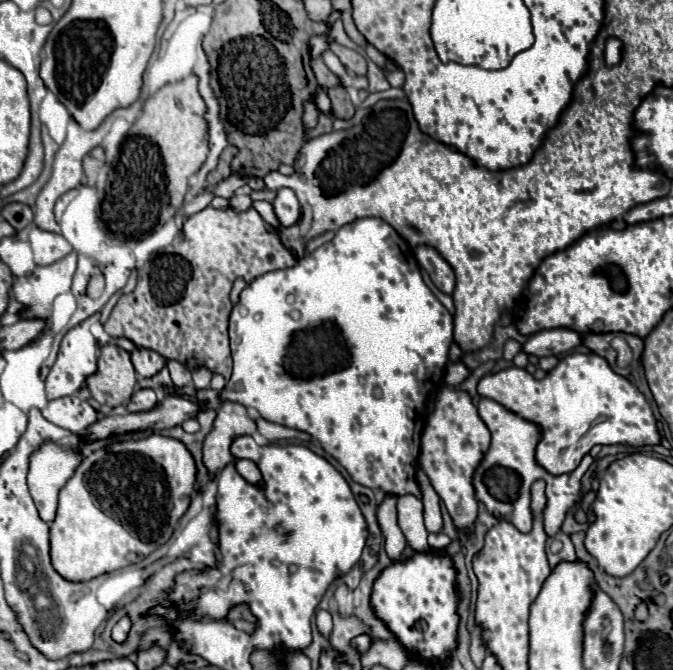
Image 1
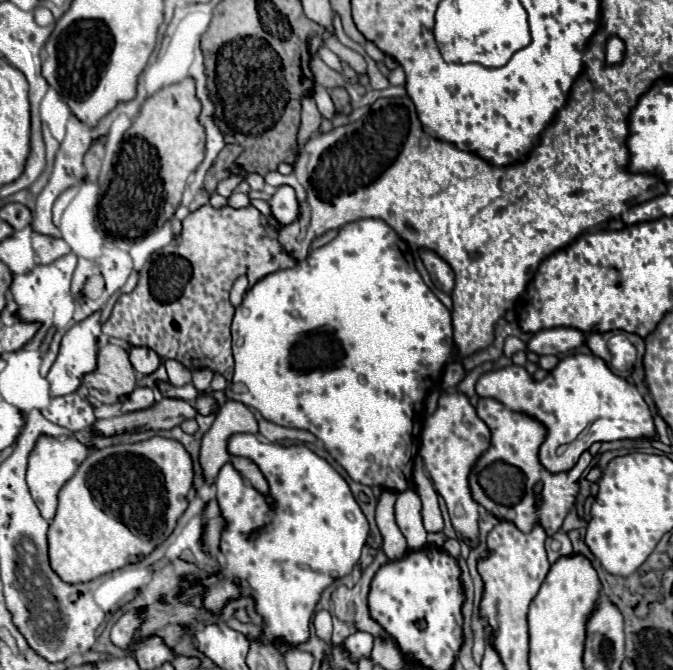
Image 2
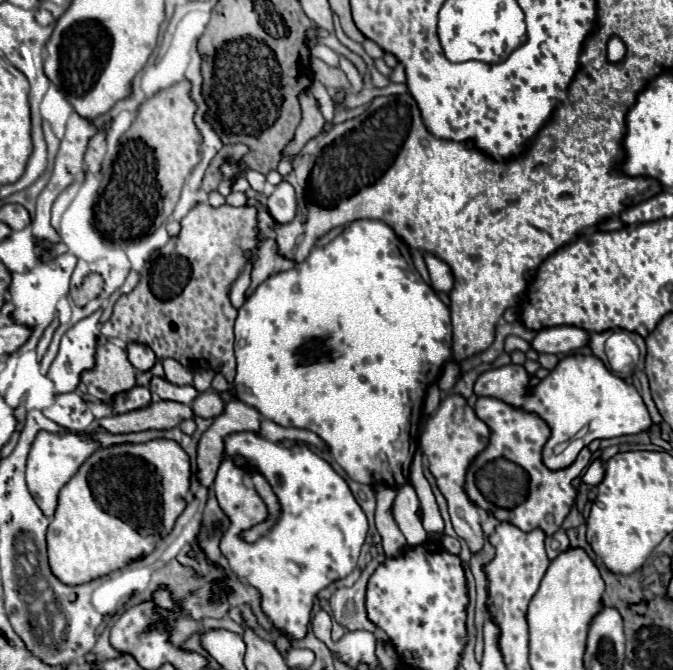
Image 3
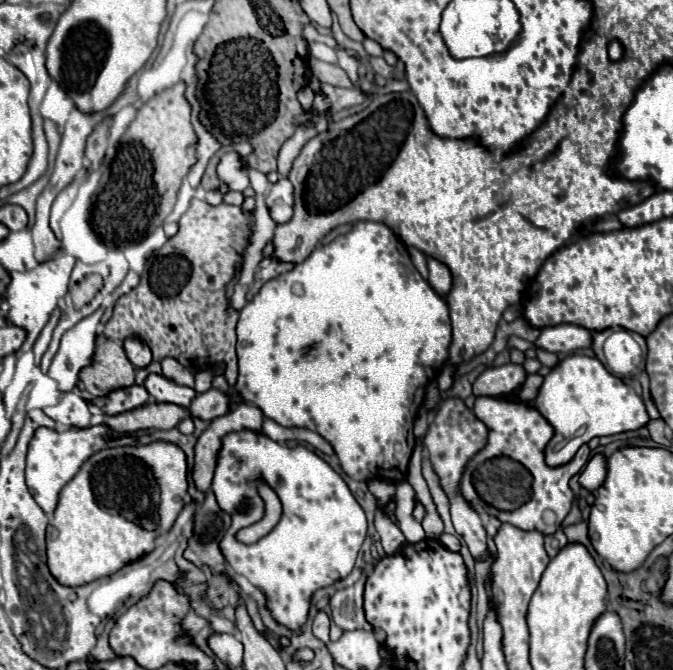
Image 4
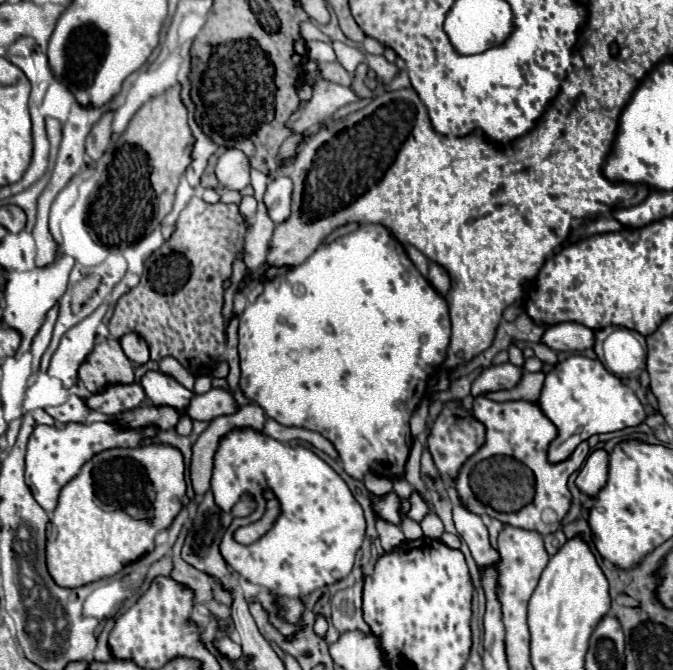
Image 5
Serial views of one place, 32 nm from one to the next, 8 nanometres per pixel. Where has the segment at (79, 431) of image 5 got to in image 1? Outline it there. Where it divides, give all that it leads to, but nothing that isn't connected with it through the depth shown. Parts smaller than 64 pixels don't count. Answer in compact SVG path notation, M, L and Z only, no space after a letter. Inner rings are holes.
M46 442L38 452L32 454L30 472L28 472L28 488L38 508L38 514L44 522L52 522L58 506L58 492L66 484L66 480L74 474L76 466L82 460L80 446L72 446L70 450L60 450L58 444Z

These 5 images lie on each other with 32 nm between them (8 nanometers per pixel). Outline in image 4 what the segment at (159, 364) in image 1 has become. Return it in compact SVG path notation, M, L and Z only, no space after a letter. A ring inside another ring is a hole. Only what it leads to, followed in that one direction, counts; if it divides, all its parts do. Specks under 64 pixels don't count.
M128 338L124 342L124 350L126 350L126 356L128 360L136 366L136 368L146 368L150 362L152 362L152 352L150 348L138 340L138 338Z

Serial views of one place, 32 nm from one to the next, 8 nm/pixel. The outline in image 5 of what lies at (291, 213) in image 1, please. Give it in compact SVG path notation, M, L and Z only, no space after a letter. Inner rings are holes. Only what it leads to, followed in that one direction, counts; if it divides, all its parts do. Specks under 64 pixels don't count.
M278 176L276 180L272 180L268 184L268 190L266 190L266 196L264 196L264 202L266 202L266 208L268 208L268 216L280 224L284 220L288 220L290 216L290 204L292 204L292 182L288 176Z

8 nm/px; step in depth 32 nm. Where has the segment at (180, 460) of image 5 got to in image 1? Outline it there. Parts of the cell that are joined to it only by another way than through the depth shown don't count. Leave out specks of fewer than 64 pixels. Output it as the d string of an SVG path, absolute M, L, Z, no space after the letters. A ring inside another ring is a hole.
M152 434L148 438L140 438L140 440L126 440L126 442L116 442L110 444L106 448L100 448L96 452L92 452L90 456L84 456L84 460L80 462L80 466L76 468L76 472L72 474L72 478L66 482L66 486L60 490L60 502L58 502L58 514L56 520L50 524L50 556L52 556L52 566L56 568L58 574L62 574L66 580L72 582L86 582L92 580L100 574L106 572L114 572L120 568L126 568L130 564L136 564L140 560L144 560L150 552L154 552L156 548L160 548L162 544L166 544L172 536L172 532L176 530L180 518L186 514L188 506L190 506L190 494L194 490L196 484L196 462L192 460L192 454L188 452L188 448L184 448L184 444L180 444L180 440L172 440L168 436L160 436L160 434Z

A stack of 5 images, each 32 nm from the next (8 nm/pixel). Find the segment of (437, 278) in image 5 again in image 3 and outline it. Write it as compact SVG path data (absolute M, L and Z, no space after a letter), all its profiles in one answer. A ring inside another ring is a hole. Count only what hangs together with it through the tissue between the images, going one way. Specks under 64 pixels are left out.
M430 252L424 254L424 262L428 266L434 290L448 294L452 290L452 286L454 286L454 276L452 276L452 270L448 268L448 264L444 264L440 258L432 256Z

